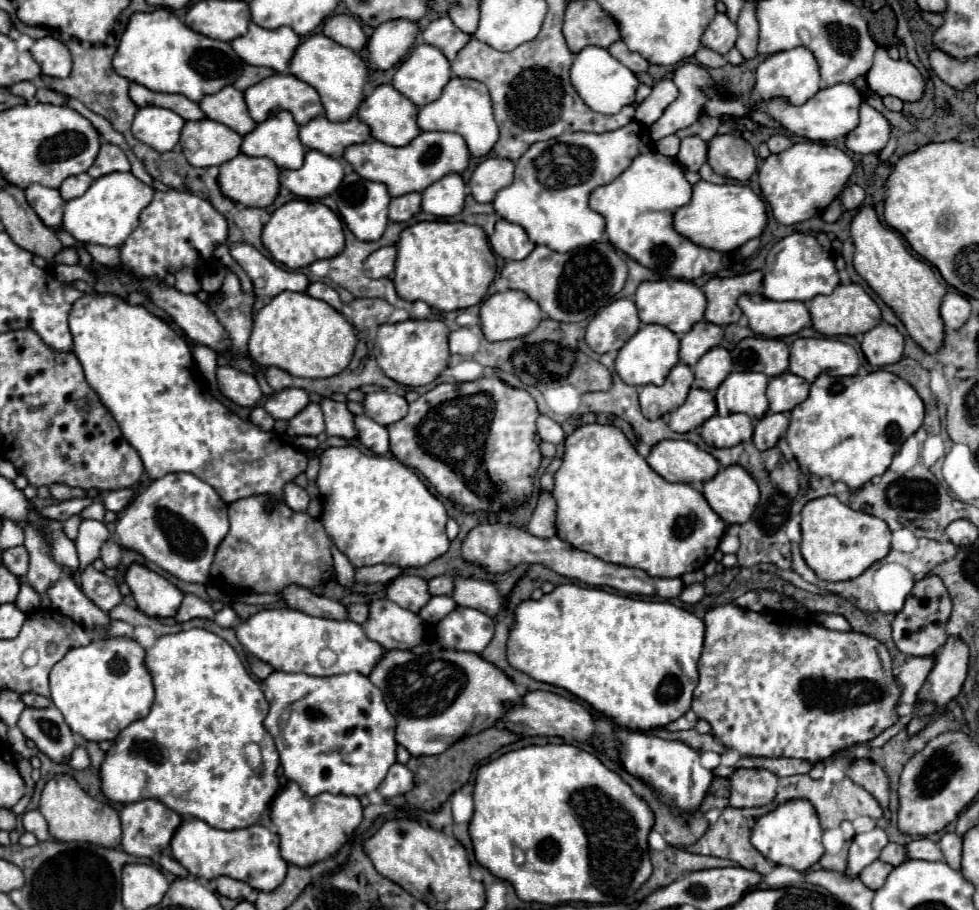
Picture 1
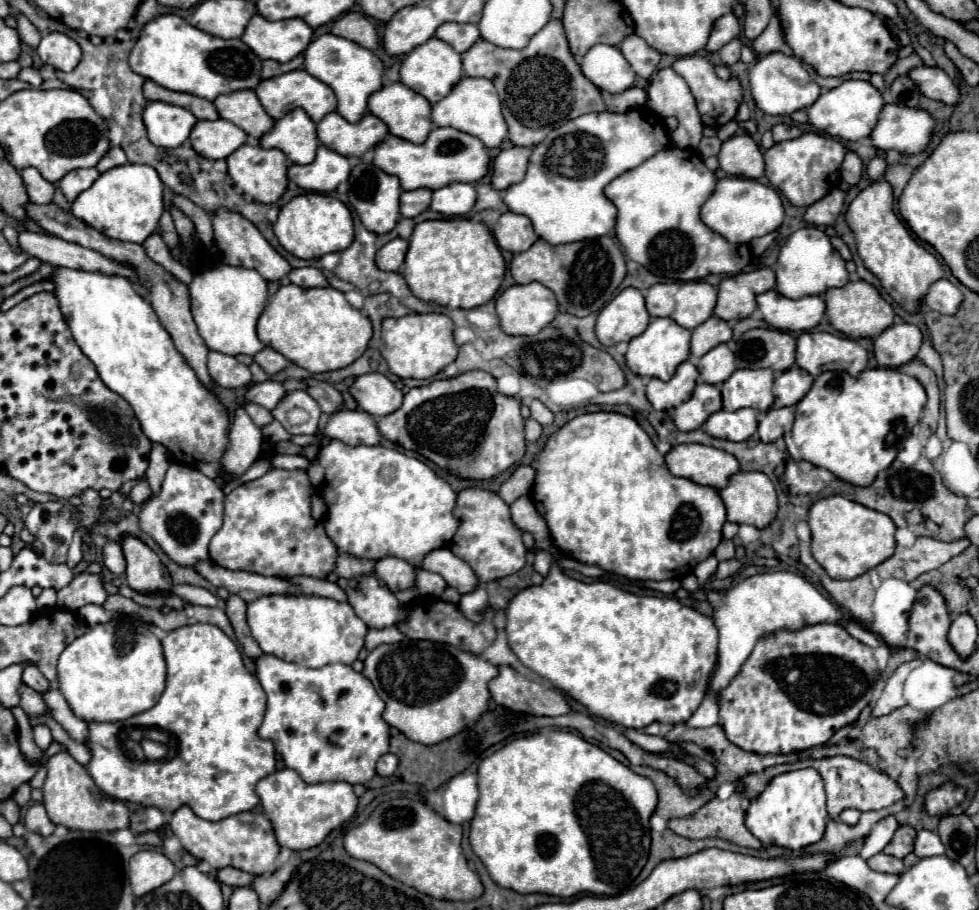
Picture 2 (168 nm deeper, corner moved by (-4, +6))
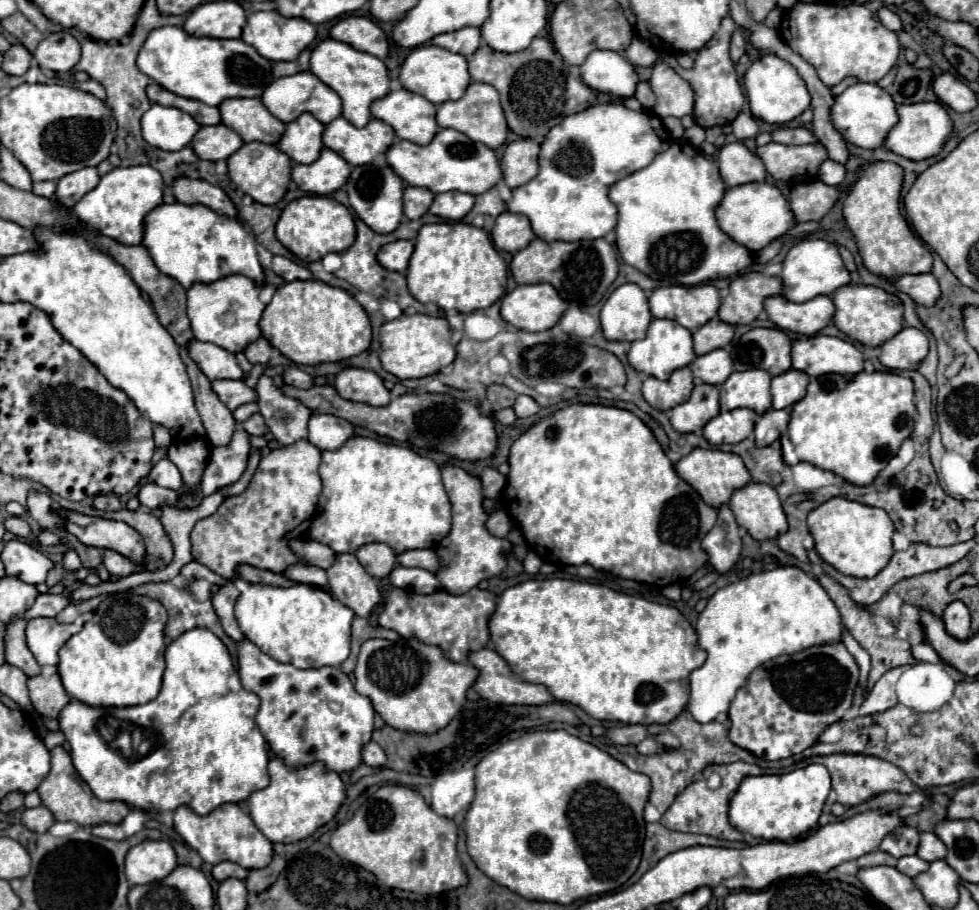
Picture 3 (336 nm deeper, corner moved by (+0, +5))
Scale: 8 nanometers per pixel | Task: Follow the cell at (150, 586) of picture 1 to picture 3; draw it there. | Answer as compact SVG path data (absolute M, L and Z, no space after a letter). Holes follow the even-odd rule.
M60 510L66 518L66 532L74 534L86 546L100 546L116 550L126 556L132 564L142 564L146 558L146 546L140 534L132 526L116 520L104 520L94 516L84 516L68 510Z

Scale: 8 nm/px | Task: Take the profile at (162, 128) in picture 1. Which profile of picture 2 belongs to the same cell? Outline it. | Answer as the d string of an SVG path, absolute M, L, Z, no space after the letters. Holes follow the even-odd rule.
M148 103L144 109L148 139L158 147L180 147L196 121L198 119L188 109L170 103Z

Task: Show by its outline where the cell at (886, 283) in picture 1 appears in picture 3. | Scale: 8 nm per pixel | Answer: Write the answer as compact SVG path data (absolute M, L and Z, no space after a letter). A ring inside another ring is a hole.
M876 162L864 168L844 200L844 220L856 238L866 270L888 282L896 282L904 274L926 274L934 262L930 250L914 238L908 222L900 214L900 188L902 168L892 162Z

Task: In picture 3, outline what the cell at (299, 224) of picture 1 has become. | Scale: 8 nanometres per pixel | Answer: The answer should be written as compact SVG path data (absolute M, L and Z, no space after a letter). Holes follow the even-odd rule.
M302 196L292 200L280 214L276 224L276 238L302 262L316 262L328 252L342 252L352 246L356 238L354 218L346 206L330 196Z

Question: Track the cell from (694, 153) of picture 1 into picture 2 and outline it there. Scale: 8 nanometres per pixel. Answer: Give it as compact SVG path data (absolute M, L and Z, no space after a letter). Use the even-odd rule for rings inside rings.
M660 69L650 85L648 85L648 107L656 113L656 115L674 115L678 119L678 127L676 131L672 133L672 143L676 147L682 147L682 149L696 149L700 139L702 139L702 121L700 121L700 113L696 109L696 101L694 101L694 95L690 91L690 87L686 85L686 81L674 73L674 69Z

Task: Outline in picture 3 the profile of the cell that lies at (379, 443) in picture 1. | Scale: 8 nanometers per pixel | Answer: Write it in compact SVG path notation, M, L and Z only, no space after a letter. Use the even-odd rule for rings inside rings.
M314 414L308 422L308 442L320 450L338 450L354 436L354 426L332 414Z

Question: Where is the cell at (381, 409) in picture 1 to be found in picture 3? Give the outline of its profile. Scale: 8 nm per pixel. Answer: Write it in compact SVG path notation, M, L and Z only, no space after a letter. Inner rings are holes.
M346 368L336 376L336 390L342 398L352 402L364 402L368 406L388 406L390 392L382 378L364 368Z

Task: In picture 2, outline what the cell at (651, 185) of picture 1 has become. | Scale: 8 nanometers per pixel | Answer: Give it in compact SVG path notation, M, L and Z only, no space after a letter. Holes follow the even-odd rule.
M668 147L642 165L616 177L604 195L616 205L616 237L626 255L646 265L658 277L696 281L706 275L740 273L752 259L748 245L732 245L700 219L700 207L716 189L716 173L710 171L698 151Z

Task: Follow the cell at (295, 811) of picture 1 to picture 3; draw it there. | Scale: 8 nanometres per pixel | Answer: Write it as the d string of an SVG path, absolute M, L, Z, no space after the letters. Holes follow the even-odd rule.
M280 758L270 760L270 784L248 798L248 810L260 832L274 844L292 844L310 838L320 826L330 822L346 800L346 788L336 772L326 772L322 764L288 770Z

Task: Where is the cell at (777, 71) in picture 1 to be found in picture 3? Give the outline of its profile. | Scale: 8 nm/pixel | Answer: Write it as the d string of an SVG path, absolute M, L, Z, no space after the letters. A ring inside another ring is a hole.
M764 54L756 62L752 62L752 66L744 74L744 88L752 114L768 124L790 122L792 118L800 116L806 108L810 108L812 100L798 70L790 62L778 58L776 54Z

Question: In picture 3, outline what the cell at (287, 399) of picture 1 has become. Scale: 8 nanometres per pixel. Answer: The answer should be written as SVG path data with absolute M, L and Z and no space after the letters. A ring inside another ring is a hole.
M220 380L220 382L212 382L212 390L216 390L216 394L220 396L220 400L230 410L236 410L242 404L258 400L256 390L250 388L250 386L246 386L244 380Z

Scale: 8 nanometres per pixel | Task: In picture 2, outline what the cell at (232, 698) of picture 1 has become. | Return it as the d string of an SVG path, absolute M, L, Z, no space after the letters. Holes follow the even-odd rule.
M194 623L170 631L162 639L168 679L160 701L132 719L122 723L88 723L88 737L84 745L90 749L92 757L86 765L88 775L94 779L96 787L112 799L138 803L144 807L158 807L162 813L172 815L182 805L188 805L198 817L206 821L220 821L224 817L254 809L260 799L256 795L256 783L276 771L276 749L270 741L258 737L258 727L266 711L266 693L258 679L246 671L242 655L236 643L216 625ZM122 727L144 727L158 729L168 735L168 753L162 759L140 759L128 755L120 745Z

